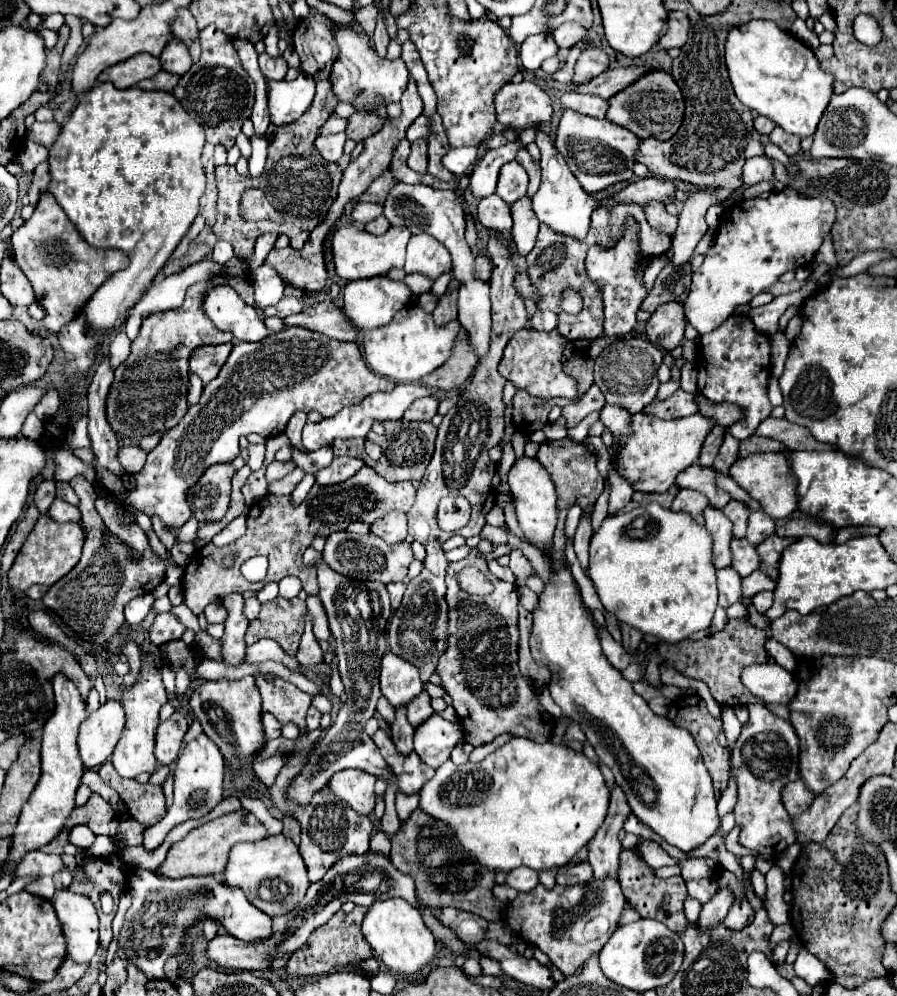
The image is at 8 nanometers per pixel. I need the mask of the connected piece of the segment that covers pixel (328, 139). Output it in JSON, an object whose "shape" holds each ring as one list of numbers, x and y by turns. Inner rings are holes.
{"shape":[[340,132,340,134,332,134,332,136,318,136,316,142,314,142,314,146,316,146,318,154,320,154,324,160,338,162,340,156,342,156,344,142,346,142,346,134]]}

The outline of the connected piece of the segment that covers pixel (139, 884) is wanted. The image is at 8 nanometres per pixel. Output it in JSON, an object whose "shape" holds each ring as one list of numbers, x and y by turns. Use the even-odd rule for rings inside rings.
{"shape":[[134,866,128,872,128,890,132,896,132,906,124,914,124,924,116,942,126,954,126,960,144,972,148,980,162,978,166,960,182,948,186,932,206,918,224,926,230,936,242,940,266,938,272,932,270,916,262,914,262,910,256,910,256,906,248,902,238,886,216,882,214,876,208,874,170,880]]}

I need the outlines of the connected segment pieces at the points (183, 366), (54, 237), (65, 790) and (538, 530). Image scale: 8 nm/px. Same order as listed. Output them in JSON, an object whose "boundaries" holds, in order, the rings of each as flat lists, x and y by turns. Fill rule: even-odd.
{"boundaries":[[[218,276,214,280,192,284,186,292,184,304,178,310,156,312,142,322,140,334,132,342,130,356,114,370,114,382,106,398,108,424,124,440,140,440,148,434,156,434,156,432,162,434,172,426,176,426,188,412,186,396,190,382,190,372,188,372,190,354,200,346,218,344,218,334,222,344,232,342,232,334,218,332,202,312,200,298,204,290,212,284,230,284,242,296,244,302,254,305,254,293,250,282,244,282,242,278]],[[44,192,30,220,26,220,20,228,12,232,8,238,10,256,20,266,24,276,30,280,36,302,44,308,46,316,42,324,48,332,58,334,62,326,74,320,90,296,114,274,128,266,128,256,120,250,110,248,92,248,78,234,76,226,68,220,64,210,54,202,52,194]],[[56,674,54,694,56,694,56,710,48,718,48,722,44,726,44,736,42,736,42,776,40,776,30,800,24,804,18,826,12,836,12,852,8,856,10,874,14,872,12,862,18,862,20,854,24,854,24,850,36,850,58,836,60,828,64,826,68,814,74,808,74,794,76,794,76,788,84,774,84,764,82,764,76,740,78,740,78,728,84,722,84,718,88,716,86,704,82,702,76,686,64,674]],[[522,456,514,462,514,466,508,472,508,486,510,486,512,502,514,502,514,508,516,508,516,518,518,518,522,532,524,532,524,538,542,552,550,550,548,546,552,546,558,508,556,508,554,482,552,482,548,470,536,458]]]}

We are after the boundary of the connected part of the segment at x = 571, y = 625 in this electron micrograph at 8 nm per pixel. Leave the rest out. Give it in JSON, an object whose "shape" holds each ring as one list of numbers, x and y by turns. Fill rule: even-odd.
{"shape":[[550,562,550,582,544,586,544,592,538,596,538,606,532,610,530,650,536,664,546,666,552,674,548,682,552,700,562,708,566,718,582,728,600,762,612,770,616,786,624,790,634,816,682,852,690,852,692,848,704,844,720,828,720,822,712,778,700,758,700,750,688,730,676,726,666,716,654,714,646,700,634,692,632,684,624,680,620,670,608,662,600,646,600,630,590,614,590,608,582,602,578,584,566,562]]}

